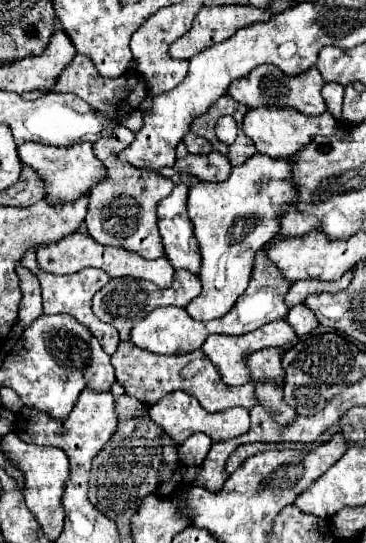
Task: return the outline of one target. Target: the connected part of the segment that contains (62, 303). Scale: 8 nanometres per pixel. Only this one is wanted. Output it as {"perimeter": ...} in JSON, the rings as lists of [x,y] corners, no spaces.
{"perimeter":[[[35,250],[27,252],[21,260],[21,266],[29,268],[41,282],[41,290],[43,290],[43,312],[45,314],[69,314],[73,316],[77,322],[81,322],[83,326],[87,326],[91,330],[91,334],[95,334],[95,338],[99,338],[103,350],[107,354],[113,354],[117,344],[119,344],[119,334],[115,332],[115,328],[107,322],[99,322],[99,318],[91,312],[91,298],[93,294],[103,288],[107,282],[109,282],[109,276],[107,272],[103,270],[97,270],[97,268],[83,268],[75,274],[65,274],[65,276],[55,276],[55,274],[47,274],[43,272],[39,266],[37,266],[37,260],[35,260]]]}

